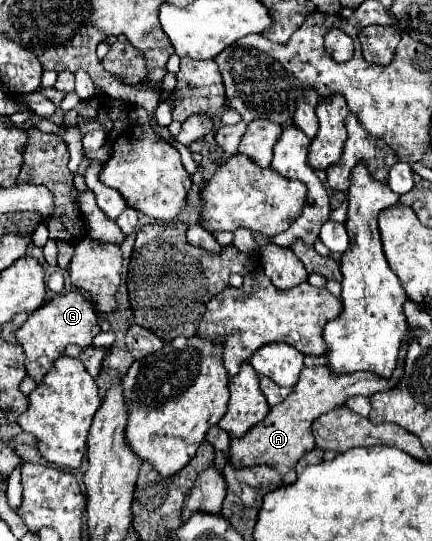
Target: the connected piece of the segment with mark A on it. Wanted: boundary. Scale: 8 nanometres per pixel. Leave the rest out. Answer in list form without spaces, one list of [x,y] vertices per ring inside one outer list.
[[[407,334],[407,340],[405,340],[405,344],[401,346],[401,352],[399,352],[399,366],[397,366],[397,380],[395,378],[391,378],[391,380],[385,380],[385,378],[379,378],[379,376],[375,376],[375,374],[371,374],[371,372],[353,372],[353,374],[331,374],[331,370],[325,366],[325,364],[319,364],[319,366],[315,366],[315,368],[303,368],[301,370],[301,376],[299,376],[299,382],[293,386],[293,392],[289,394],[289,398],[285,398],[281,404],[277,404],[277,406],[273,406],[271,410],[269,410],[269,414],[259,422],[259,424],[255,424],[245,436],[241,436],[241,438],[231,438],[231,446],[229,446],[229,462],[231,462],[231,466],[255,466],[255,464],[269,464],[269,466],[273,466],[273,468],[277,468],[277,472],[279,474],[287,474],[289,470],[293,470],[295,468],[295,464],[299,462],[299,458],[303,458],[307,452],[311,452],[313,448],[315,448],[315,442],[313,442],[313,436],[311,436],[311,424],[313,424],[313,420],[317,418],[317,416],[321,416],[321,414],[325,414],[325,412],[329,412],[329,410],[333,410],[335,406],[341,406],[349,396],[357,396],[357,394],[363,394],[363,396],[371,396],[371,394],[375,394],[375,392],[385,392],[385,390],[389,390],[389,388],[393,388],[397,382],[399,382],[399,378],[401,378],[401,374],[403,374],[403,360],[405,360],[405,352],[407,352],[407,344],[411,342],[411,338],[413,338],[413,334]]]

